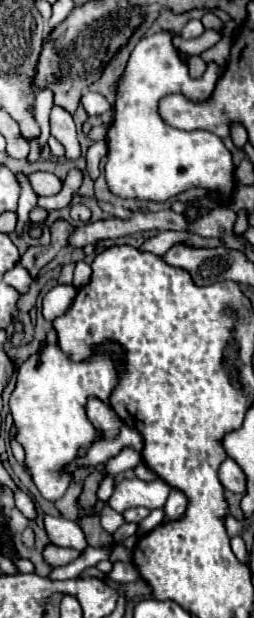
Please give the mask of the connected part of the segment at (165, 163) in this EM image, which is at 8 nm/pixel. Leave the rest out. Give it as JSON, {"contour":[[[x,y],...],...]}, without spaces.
{"contour":[[[167,32],[147,36],[135,46],[123,82],[117,86],[115,120],[107,132],[109,160],[105,176],[111,192],[123,198],[163,202],[191,186],[203,186],[211,192],[219,190],[223,198],[227,196],[227,202],[231,200],[233,162],[221,138],[203,130],[183,132],[171,128],[157,114],[157,102],[165,94],[181,92],[191,100],[201,100],[213,92],[215,82],[217,78],[211,74],[203,74],[201,78],[187,74],[187,66],[173,48],[171,34]]]}

